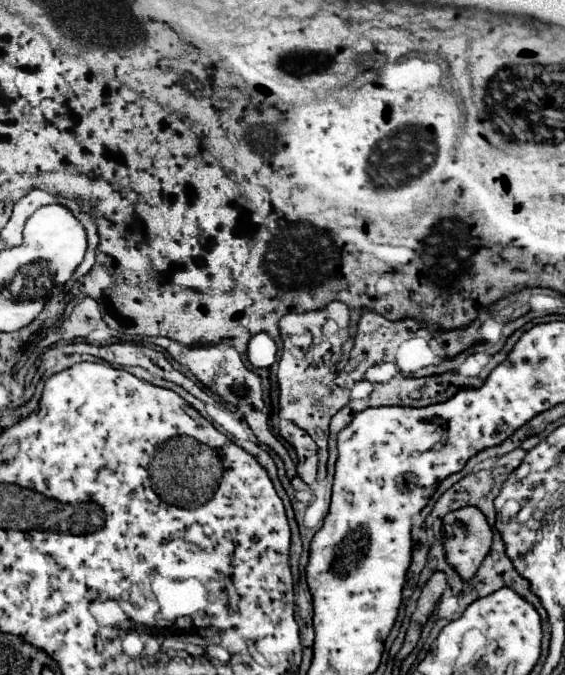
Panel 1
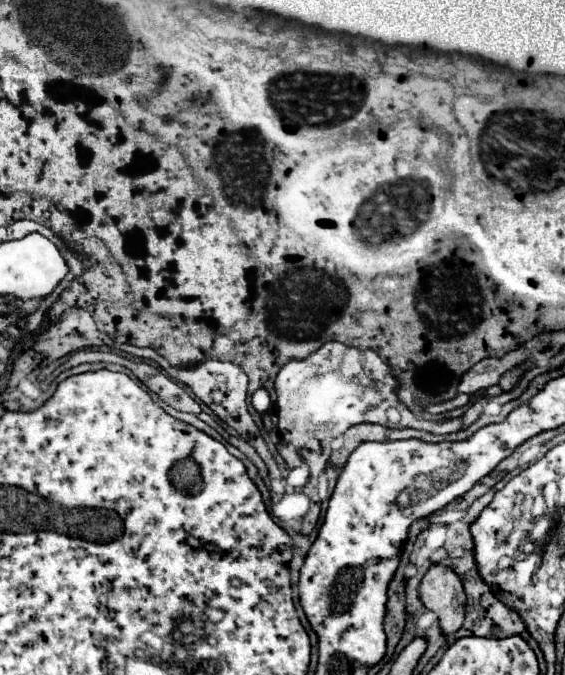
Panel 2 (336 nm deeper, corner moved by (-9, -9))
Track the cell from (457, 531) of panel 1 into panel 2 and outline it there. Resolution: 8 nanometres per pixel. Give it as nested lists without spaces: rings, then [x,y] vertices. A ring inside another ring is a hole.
[[[433,564],[421,580],[423,604],[439,616],[443,634],[453,634],[465,620],[465,590],[459,574],[449,564]]]

